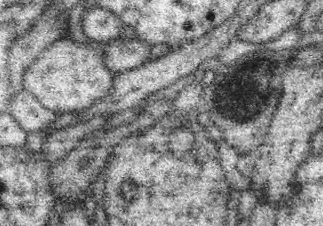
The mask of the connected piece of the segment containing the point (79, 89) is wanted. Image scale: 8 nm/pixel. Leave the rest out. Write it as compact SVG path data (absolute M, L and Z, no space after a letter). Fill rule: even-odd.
M74 35L50 44L28 66L23 88L49 110L59 113L82 112L110 94L114 78L116 74L106 67L104 57L95 44Z

